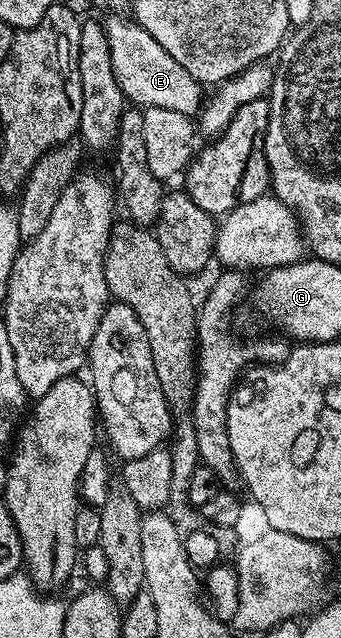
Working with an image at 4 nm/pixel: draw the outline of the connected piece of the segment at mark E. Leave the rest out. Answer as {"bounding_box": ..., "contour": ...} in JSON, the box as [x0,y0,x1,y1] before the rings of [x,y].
{"bounding_box":[102,16,205,116],"contour":[[[123,16],[111,17],[115,18],[109,19],[108,22],[104,21],[102,27],[109,44],[109,60],[113,64],[113,76],[117,76],[117,84],[121,86],[124,99],[139,108],[156,106],[169,108],[169,112],[181,112],[188,116],[198,115],[205,101],[204,87],[196,82],[193,76],[189,76],[189,72],[185,72],[185,68],[181,68],[181,64],[177,64],[177,60],[173,60],[173,56],[169,56],[169,52],[165,52],[165,48],[161,48],[161,44],[157,44],[157,40],[149,36],[149,32],[145,32],[145,28],[135,25],[134,21],[128,19],[126,21],[121,18]]]}

